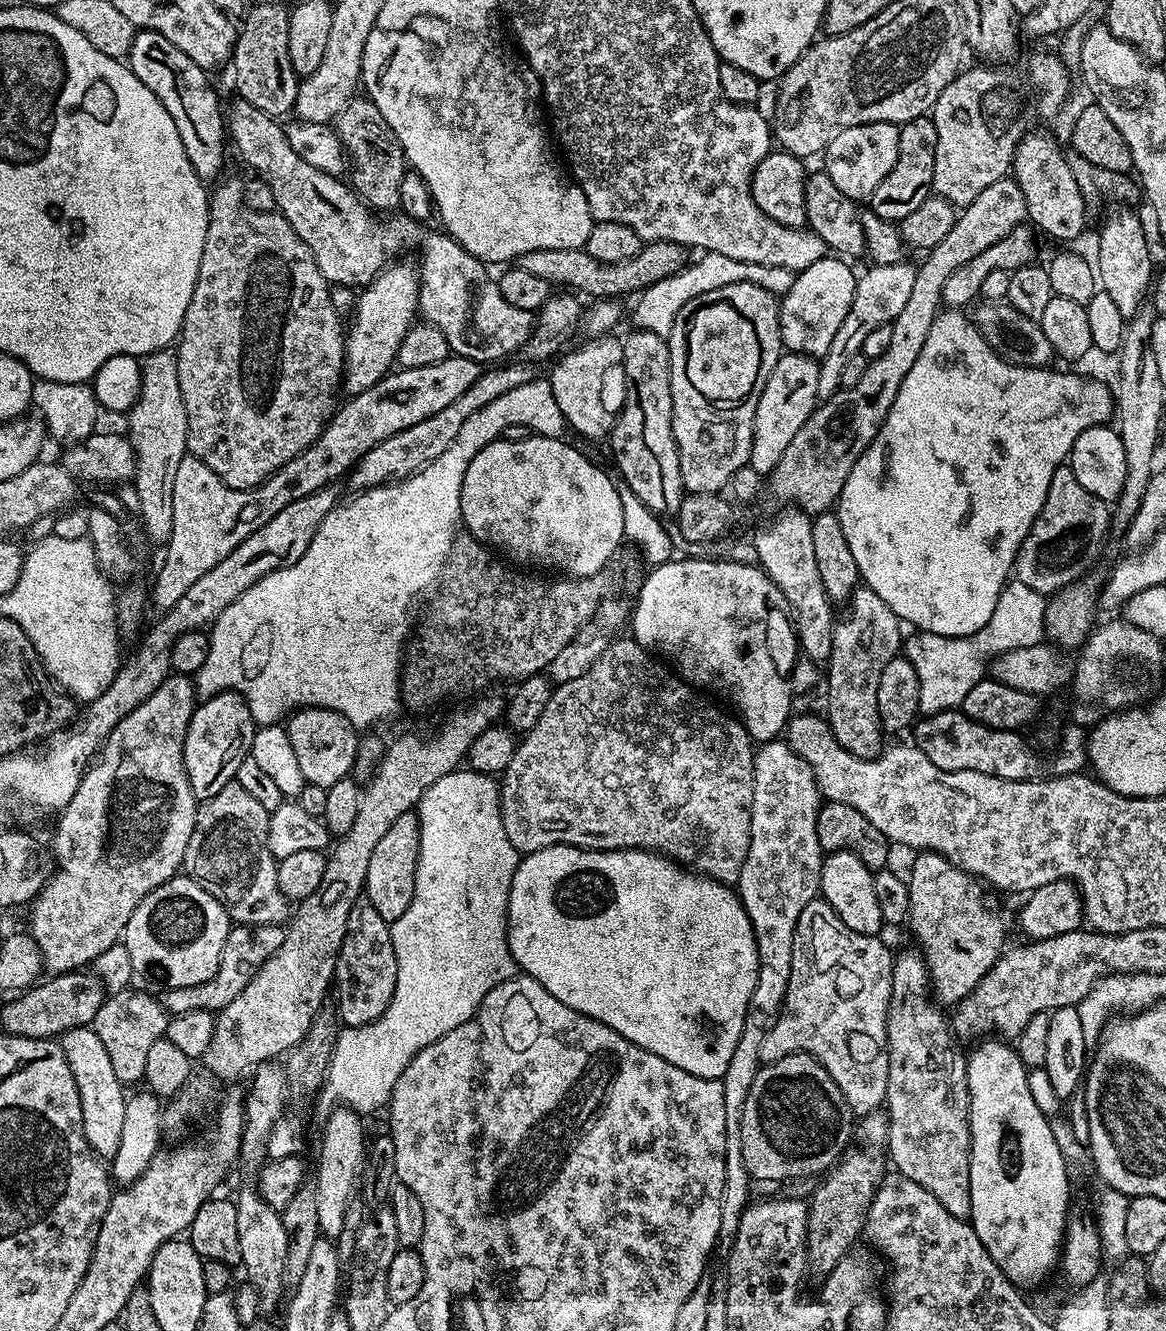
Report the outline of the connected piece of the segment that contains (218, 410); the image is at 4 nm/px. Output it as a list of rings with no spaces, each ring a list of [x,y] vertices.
[[[224,180],[211,189],[210,219],[206,230],[206,242],[202,246],[202,262],[198,266],[198,282],[194,286],[194,294],[190,298],[190,306],[186,306],[186,318],[180,327],[178,343],[174,351],[178,362],[178,386],[182,386],[182,398],[186,402],[186,418],[188,419],[188,452],[198,457],[226,486],[231,488],[255,488],[257,484],[267,480],[282,465],[290,462],[302,450],[306,450],[320,436],[325,424],[332,419],[332,413],[338,407],[336,395],[341,395],[344,379],[344,337],[346,328],[342,316],[331,305],[329,283],[324,279],[314,262],[314,254],[294,234],[290,222],[275,212],[251,212],[244,206],[244,180]]]

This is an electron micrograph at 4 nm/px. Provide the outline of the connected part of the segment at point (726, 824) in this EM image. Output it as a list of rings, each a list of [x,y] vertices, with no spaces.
[[[613,639],[605,652],[581,677],[553,687],[552,697],[546,704],[542,716],[534,723],[532,729],[523,733],[522,739],[517,743],[516,752],[510,758],[510,766],[506,766],[498,780],[500,813],[506,838],[510,838],[510,846],[514,846],[514,850],[521,854],[537,852],[555,844],[595,848],[597,852],[618,852],[625,848],[658,852],[681,866],[695,870],[699,875],[716,880],[719,884],[735,885],[740,879],[742,862],[746,862],[746,854],[750,850],[753,741],[735,715],[727,716],[726,713],[719,712],[714,705],[707,704],[699,691],[693,690],[663,663],[653,659],[635,640],[620,639]]]

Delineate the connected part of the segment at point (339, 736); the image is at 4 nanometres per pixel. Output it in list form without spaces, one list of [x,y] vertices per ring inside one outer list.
[[[305,706],[287,717],[286,727],[290,746],[294,746],[298,767],[302,769],[307,783],[327,789],[355,769],[358,729],[342,714],[329,708]]]

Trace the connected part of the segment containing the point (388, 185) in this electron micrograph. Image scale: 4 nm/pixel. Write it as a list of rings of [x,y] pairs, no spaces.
[[[353,98],[336,117],[334,129],[344,146],[350,168],[353,168],[352,180],[350,179],[352,191],[368,205],[369,209],[381,208],[384,211],[381,213],[384,214],[399,209],[398,190],[402,186],[406,161],[394,130],[386,126],[386,118],[382,118],[382,114],[374,111],[371,100]]]

